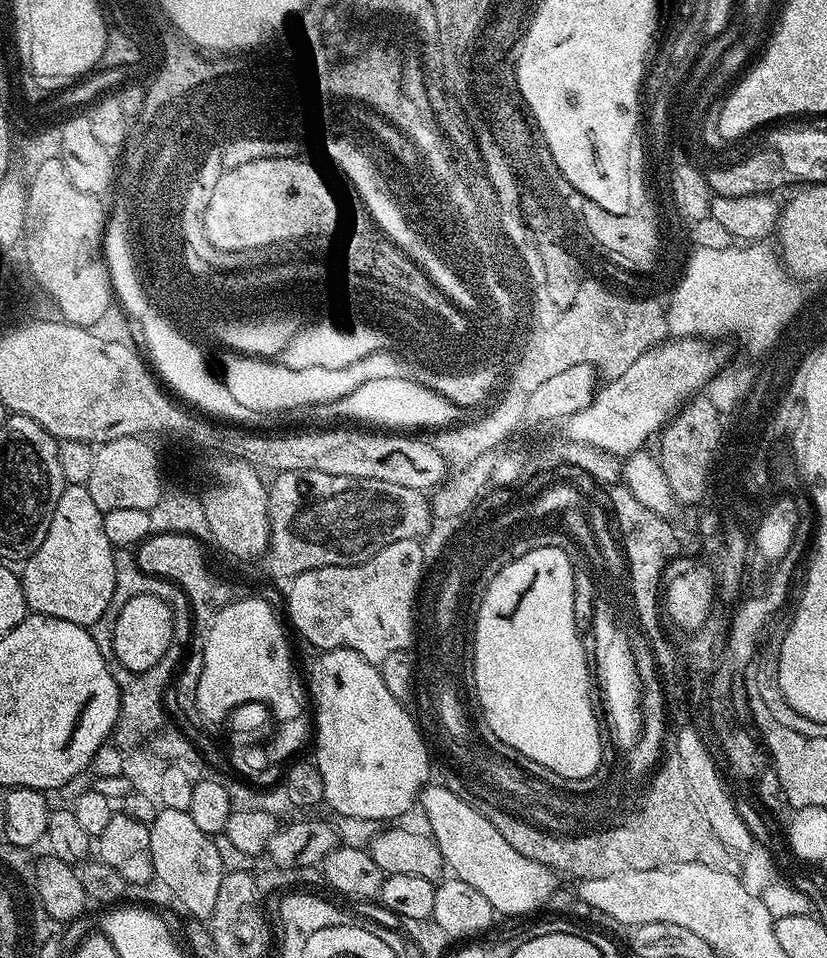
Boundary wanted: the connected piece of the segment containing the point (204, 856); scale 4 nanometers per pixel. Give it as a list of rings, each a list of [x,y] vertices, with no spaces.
[[[161,807],[150,825],[150,854],[154,858],[154,870],[156,871],[156,880],[159,883],[164,883],[166,887],[172,891],[172,896],[185,908],[189,913],[187,914],[191,919],[207,921],[214,914],[214,902],[218,902],[218,886],[222,886],[226,871],[224,869],[224,857],[222,855],[222,848],[216,845],[217,841],[211,836],[207,836],[202,830],[198,830],[198,826],[194,823],[194,818],[190,818],[188,811],[174,810],[170,808]]]

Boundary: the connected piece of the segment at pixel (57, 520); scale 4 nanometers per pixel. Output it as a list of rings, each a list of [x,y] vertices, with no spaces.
[[[65,483],[50,518],[50,530],[42,546],[23,561],[20,584],[29,609],[41,616],[62,618],[66,622],[90,626],[102,618],[106,602],[117,595],[114,549],[106,538],[104,513],[94,506],[87,484]]]

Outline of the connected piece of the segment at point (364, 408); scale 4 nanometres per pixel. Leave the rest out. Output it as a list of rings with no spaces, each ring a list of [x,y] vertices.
[[[404,374],[388,376],[376,382],[363,383],[358,386],[358,391],[347,398],[340,400],[334,406],[329,404],[315,405],[314,412],[320,420],[332,420],[336,422],[359,422],[364,426],[379,426],[381,429],[403,429],[403,430],[441,430],[463,421],[465,409],[461,405],[448,400],[442,393],[438,393],[420,384],[416,378],[407,380]]]

